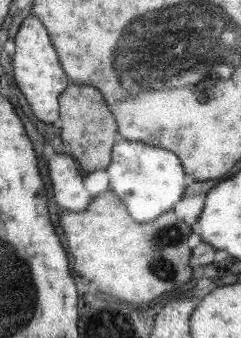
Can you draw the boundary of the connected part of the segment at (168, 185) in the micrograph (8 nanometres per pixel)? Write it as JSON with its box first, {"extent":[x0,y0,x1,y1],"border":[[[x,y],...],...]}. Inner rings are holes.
{"extent":[105,139,188,223],"border":[[[124,139],[119,140],[117,145],[113,147],[113,162],[105,171],[109,177],[108,189],[114,192],[118,199],[122,200],[126,211],[138,223],[152,221],[161,213],[172,210],[180,196],[188,192],[184,189],[184,173],[182,173],[182,167],[180,167],[176,155],[158,146],[146,145],[146,143],[142,145],[138,141],[132,143],[132,141],[124,141]]]}

